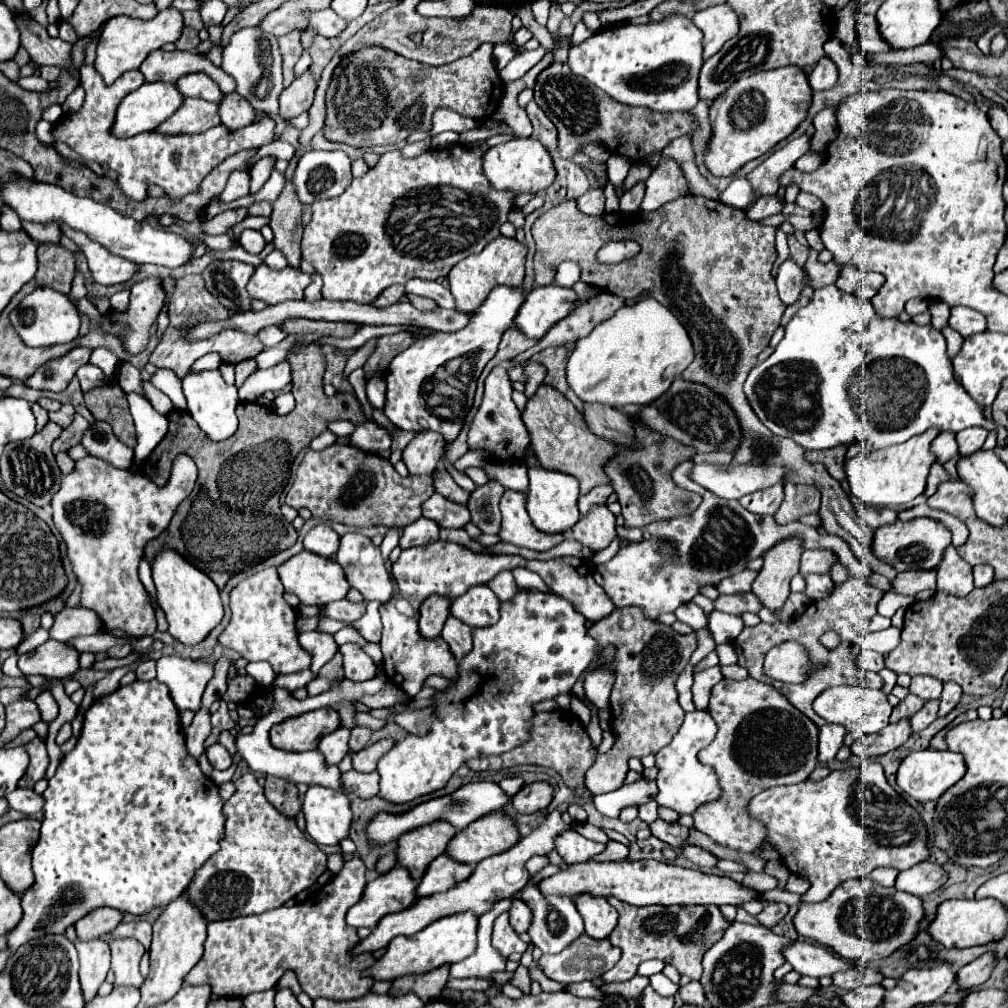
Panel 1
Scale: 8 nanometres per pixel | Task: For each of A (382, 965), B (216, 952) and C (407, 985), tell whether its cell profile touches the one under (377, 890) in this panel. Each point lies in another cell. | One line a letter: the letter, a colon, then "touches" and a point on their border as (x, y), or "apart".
A: apart
B: touches (351, 906)
C: apart

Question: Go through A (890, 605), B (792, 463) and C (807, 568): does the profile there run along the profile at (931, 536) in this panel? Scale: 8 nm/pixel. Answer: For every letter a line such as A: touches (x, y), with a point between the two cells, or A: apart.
A: apart
B: touches (872, 549)
C: apart

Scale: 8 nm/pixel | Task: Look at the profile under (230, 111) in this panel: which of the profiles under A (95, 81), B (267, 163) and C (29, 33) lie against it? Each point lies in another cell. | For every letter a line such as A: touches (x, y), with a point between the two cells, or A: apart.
A: touches (239, 128)
B: apart
C: apart

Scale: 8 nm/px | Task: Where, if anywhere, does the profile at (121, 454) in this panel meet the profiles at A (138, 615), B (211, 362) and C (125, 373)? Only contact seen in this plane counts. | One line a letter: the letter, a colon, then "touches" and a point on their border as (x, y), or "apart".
A: touches (107, 461)
B: apart
C: apart

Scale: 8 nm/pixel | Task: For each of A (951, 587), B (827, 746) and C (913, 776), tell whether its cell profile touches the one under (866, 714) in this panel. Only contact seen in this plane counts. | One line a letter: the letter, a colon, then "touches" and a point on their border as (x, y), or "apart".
A: apart
B: touches (843, 727)
C: apart

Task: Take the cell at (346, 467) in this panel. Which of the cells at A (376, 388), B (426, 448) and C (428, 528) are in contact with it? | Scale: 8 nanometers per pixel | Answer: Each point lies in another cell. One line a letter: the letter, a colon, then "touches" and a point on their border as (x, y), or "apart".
A: apart
B: touches (422, 473)
C: touches (413, 521)

